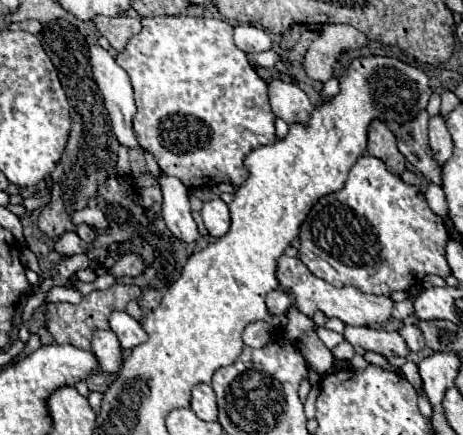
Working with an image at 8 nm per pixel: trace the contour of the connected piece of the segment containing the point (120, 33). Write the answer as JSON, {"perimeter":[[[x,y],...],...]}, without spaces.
{"perimeter":[[[97,16],[93,22],[117,52],[123,52],[129,38],[141,30],[139,18],[131,18],[131,16],[115,16],[115,18]]]}

